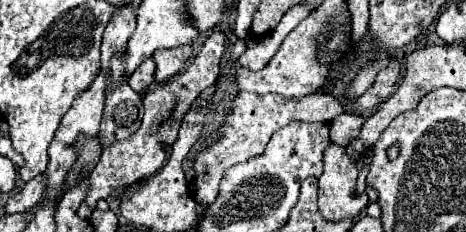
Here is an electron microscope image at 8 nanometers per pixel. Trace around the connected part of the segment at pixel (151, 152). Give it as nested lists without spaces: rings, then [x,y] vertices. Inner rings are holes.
[[[214,31],[206,39],[202,51],[196,55],[196,59],[192,61],[192,65],[186,71],[182,71],[178,77],[170,79],[166,85],[158,85],[158,87],[146,91],[144,101],[142,101],[146,111],[144,111],[144,117],[142,117],[140,131],[136,131],[136,135],[132,139],[128,139],[124,143],[114,143],[112,147],[106,147],[102,151],[102,157],[100,157],[96,169],[92,171],[92,175],[88,179],[90,187],[88,187],[88,193],[84,197],[84,205],[96,207],[98,199],[112,197],[112,193],[118,187],[128,187],[134,181],[146,179],[146,177],[154,175],[164,165],[164,161],[168,157],[168,149],[164,149],[164,147],[174,143],[174,139],[178,135],[178,127],[182,123],[184,113],[190,109],[190,103],[206,87],[210,87],[218,79],[224,43],[226,43],[226,35],[222,31]]]

